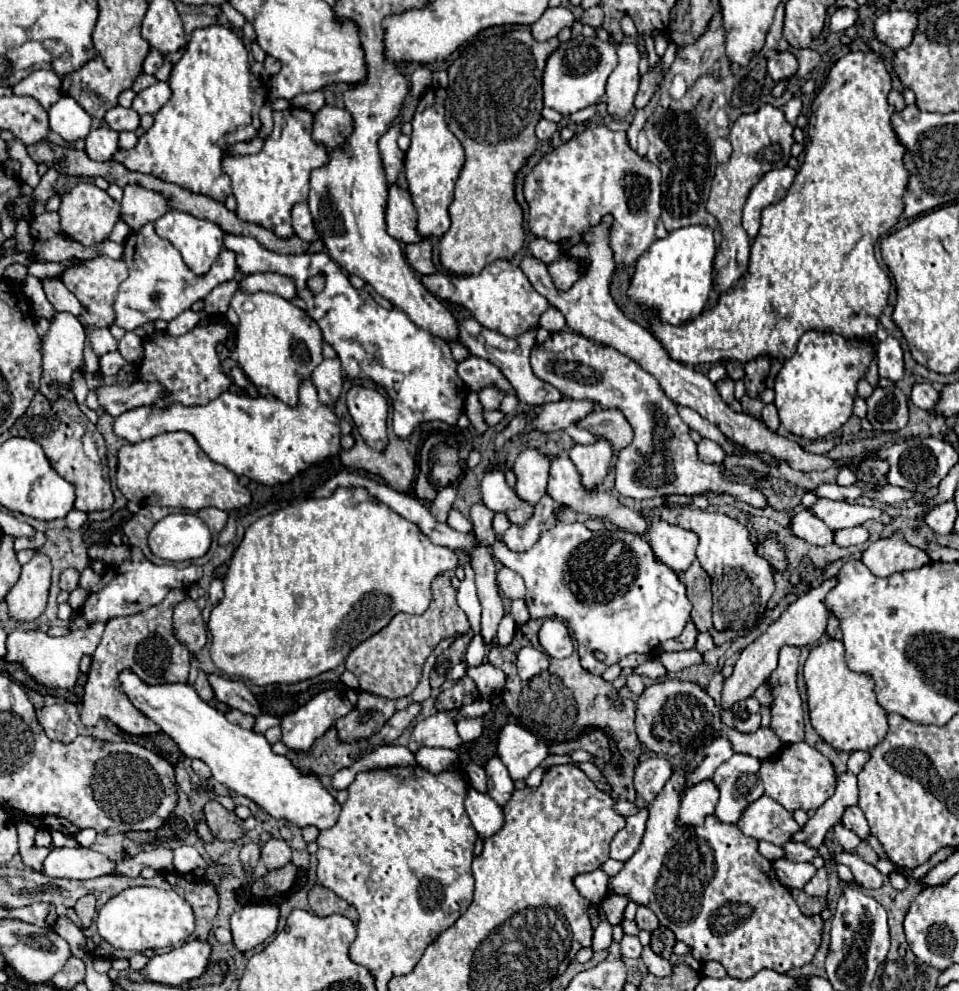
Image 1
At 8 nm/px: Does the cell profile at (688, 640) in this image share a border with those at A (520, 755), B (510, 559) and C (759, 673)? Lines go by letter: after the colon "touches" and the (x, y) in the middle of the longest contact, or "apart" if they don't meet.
A: apart
B: touches (675, 636)
C: apart

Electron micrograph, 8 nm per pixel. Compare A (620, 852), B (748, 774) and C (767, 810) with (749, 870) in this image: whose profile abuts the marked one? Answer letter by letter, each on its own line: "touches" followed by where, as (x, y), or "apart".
A: touches (642, 835)
B: touches (722, 821)
C: touches (745, 834)

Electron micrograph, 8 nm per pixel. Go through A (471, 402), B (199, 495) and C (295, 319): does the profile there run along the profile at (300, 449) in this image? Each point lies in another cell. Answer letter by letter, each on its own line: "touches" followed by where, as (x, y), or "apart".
A: apart
B: touches (198, 446)
C: touches (297, 394)

